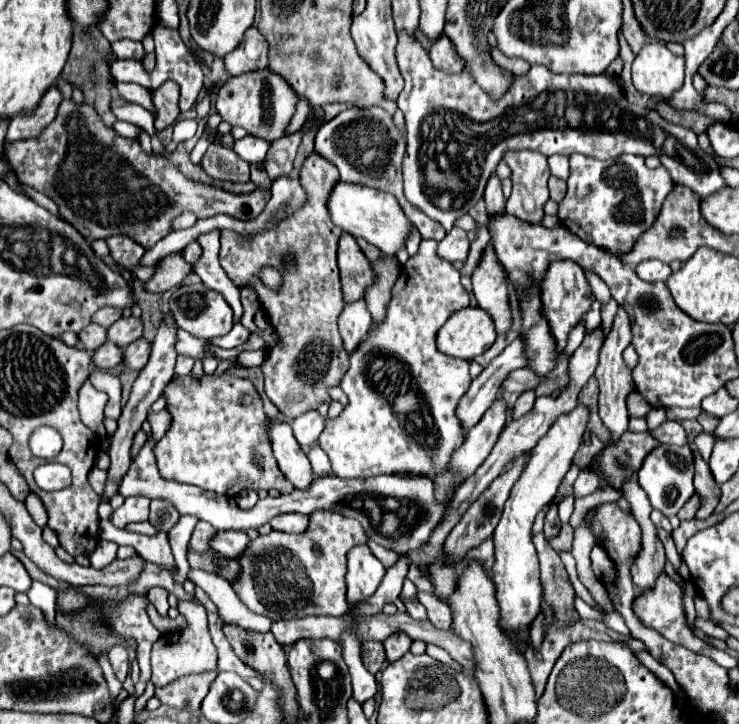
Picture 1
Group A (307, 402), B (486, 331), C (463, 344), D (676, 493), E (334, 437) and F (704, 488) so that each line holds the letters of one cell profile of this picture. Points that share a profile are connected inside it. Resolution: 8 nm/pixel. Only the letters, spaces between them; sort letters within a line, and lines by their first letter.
A
B C
D
E
F

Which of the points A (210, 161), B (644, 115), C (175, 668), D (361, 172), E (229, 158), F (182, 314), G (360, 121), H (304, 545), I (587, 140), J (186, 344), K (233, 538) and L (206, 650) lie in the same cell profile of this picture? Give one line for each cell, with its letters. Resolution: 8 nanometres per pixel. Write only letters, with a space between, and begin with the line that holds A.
A E
B I
C L
D G
F
H
J
K

